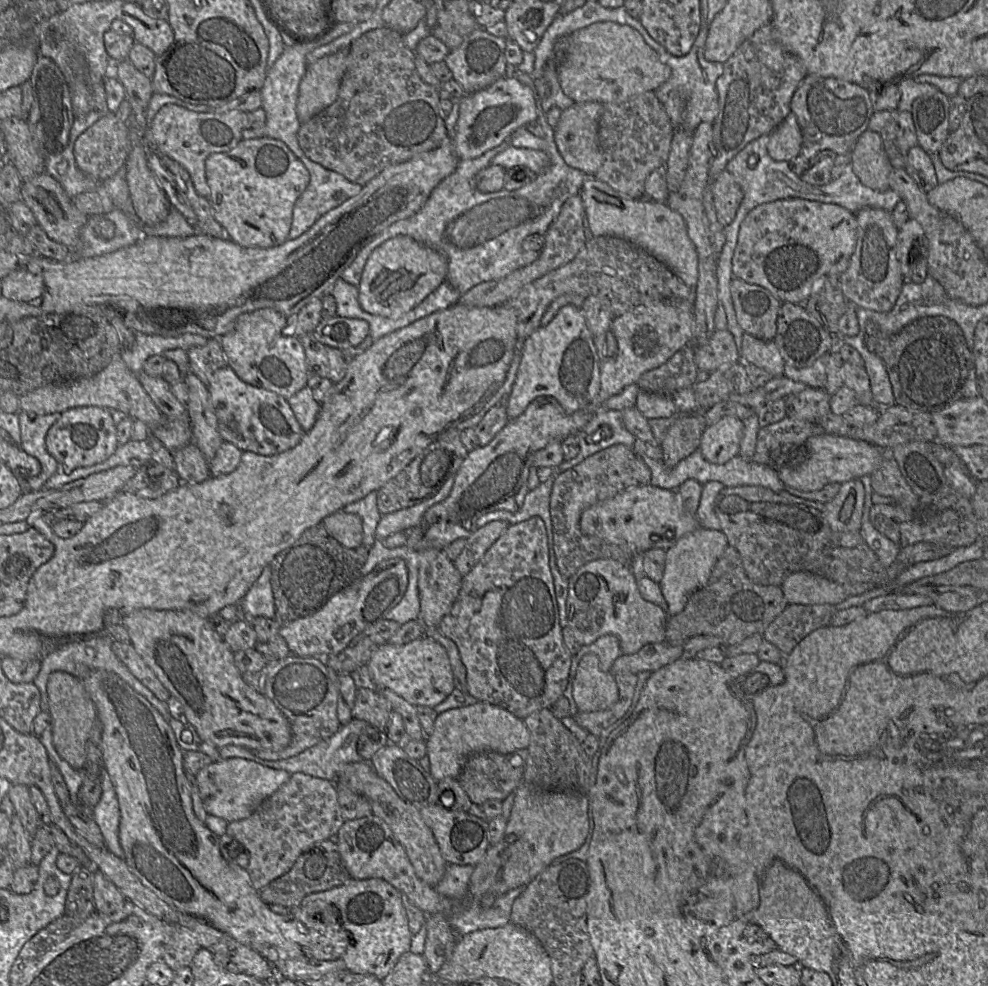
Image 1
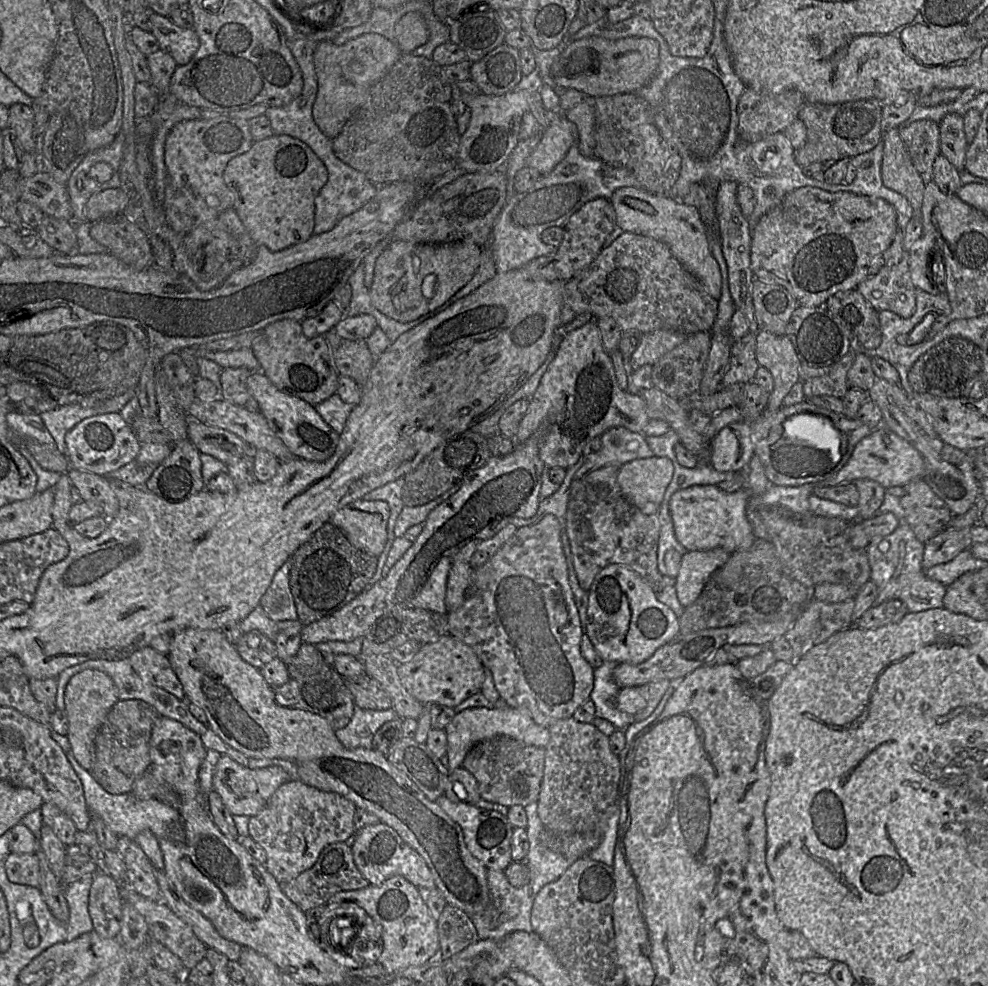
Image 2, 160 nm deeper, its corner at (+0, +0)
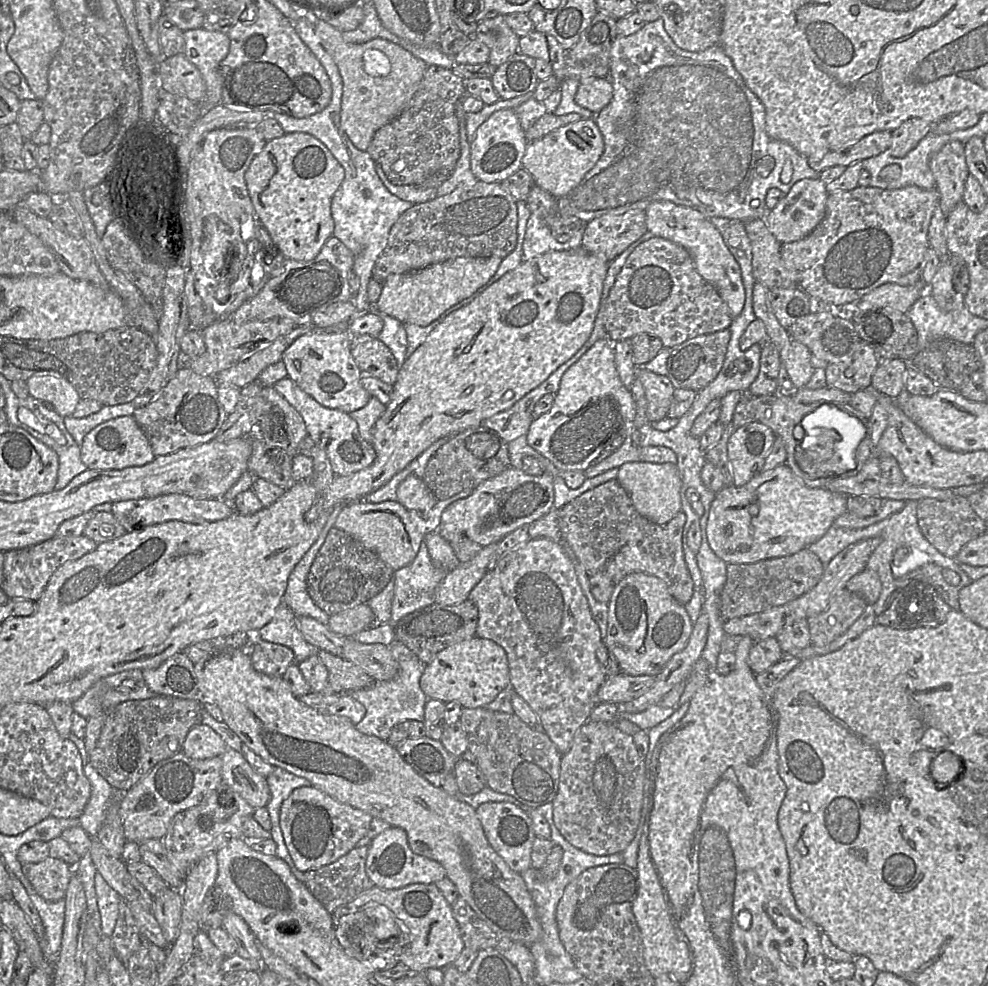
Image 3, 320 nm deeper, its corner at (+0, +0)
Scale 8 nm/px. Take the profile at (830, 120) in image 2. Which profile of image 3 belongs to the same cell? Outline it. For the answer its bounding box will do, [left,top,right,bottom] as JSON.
[807,130,891,174]

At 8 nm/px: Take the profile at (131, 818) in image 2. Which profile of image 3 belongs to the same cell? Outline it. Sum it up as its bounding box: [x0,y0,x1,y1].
[68,733,117,837]

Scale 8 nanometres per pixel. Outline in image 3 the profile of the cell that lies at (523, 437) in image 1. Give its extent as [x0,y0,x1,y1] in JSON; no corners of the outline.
[437,466,554,546]

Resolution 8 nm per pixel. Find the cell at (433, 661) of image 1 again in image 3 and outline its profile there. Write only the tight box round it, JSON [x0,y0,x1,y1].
[420,636,511,708]

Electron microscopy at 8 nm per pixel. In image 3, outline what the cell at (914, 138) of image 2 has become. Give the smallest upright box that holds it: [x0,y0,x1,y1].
[929,140,969,217]

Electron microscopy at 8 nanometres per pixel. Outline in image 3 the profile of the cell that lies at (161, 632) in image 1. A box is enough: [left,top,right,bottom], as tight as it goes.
[194,649,542,946]

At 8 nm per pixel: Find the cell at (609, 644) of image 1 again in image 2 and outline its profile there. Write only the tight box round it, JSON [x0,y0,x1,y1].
[590,661,636,730]

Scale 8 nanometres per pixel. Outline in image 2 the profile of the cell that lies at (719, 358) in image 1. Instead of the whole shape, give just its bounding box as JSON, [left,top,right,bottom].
[723,332,760,386]

